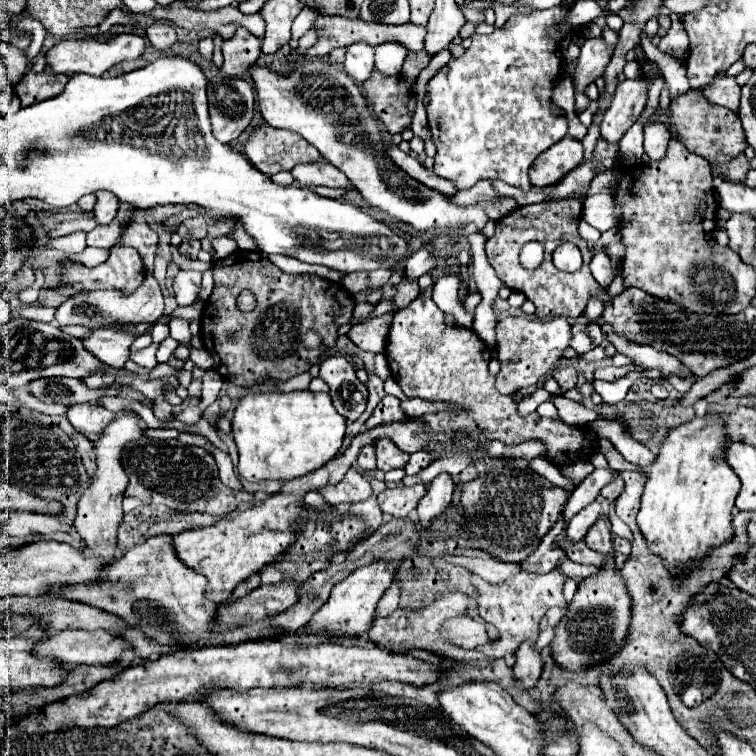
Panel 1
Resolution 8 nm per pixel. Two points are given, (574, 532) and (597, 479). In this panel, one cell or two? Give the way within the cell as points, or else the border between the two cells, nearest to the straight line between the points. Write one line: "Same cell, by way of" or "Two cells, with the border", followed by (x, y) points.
Two cells, with the border (566, 523), (579, 510), (586, 508), (588, 505), (591, 505), (591, 502), (596, 501)

